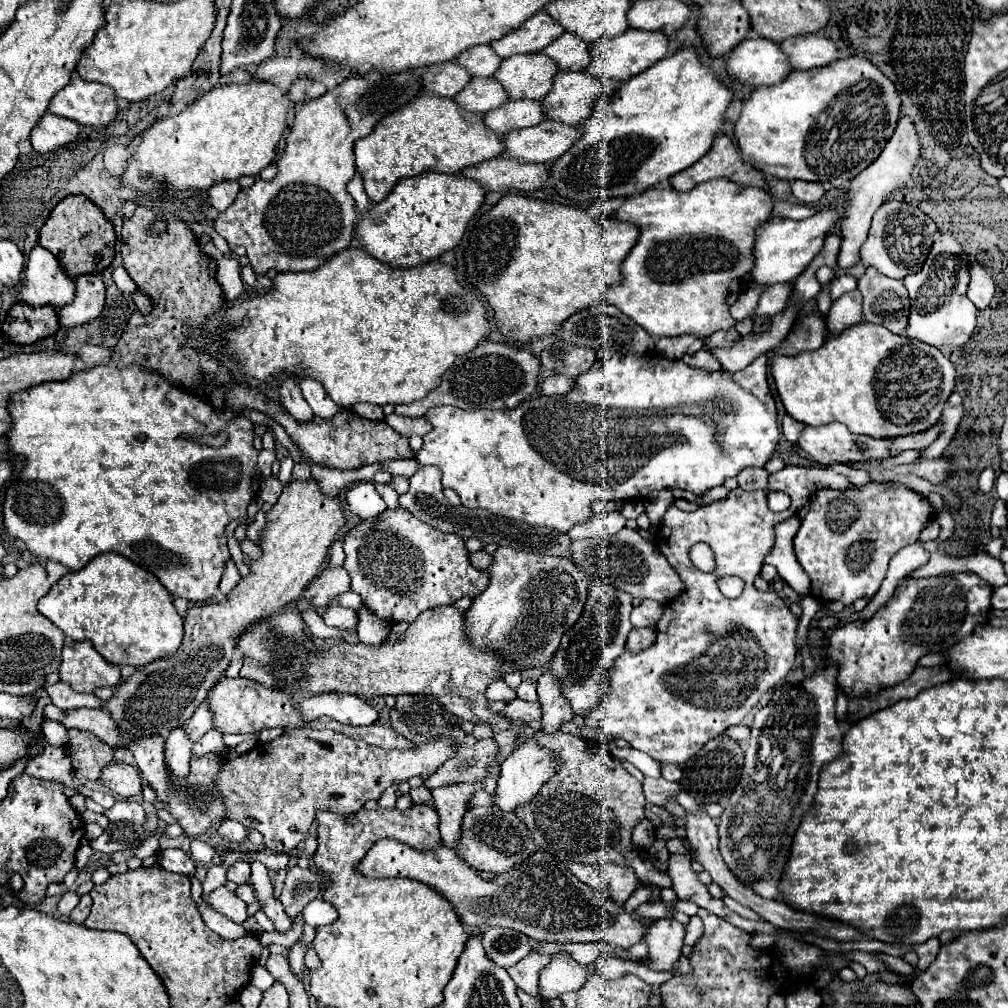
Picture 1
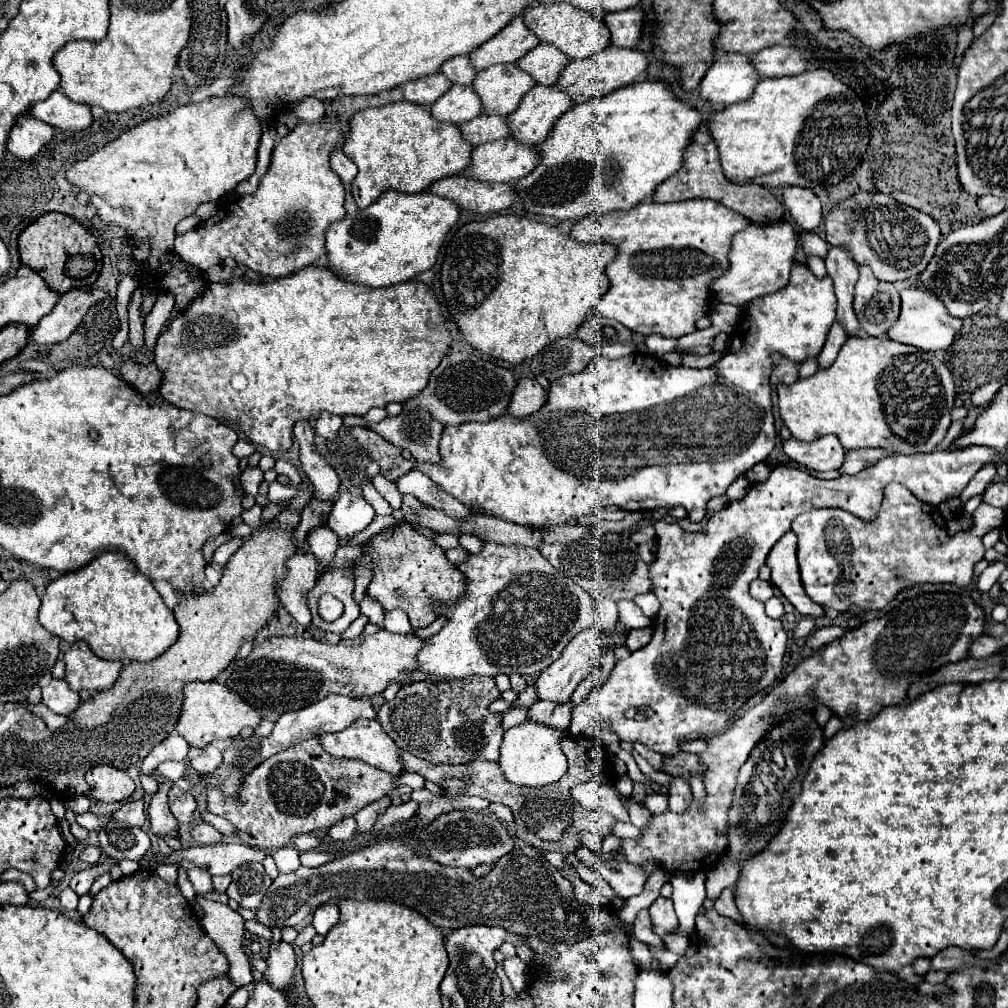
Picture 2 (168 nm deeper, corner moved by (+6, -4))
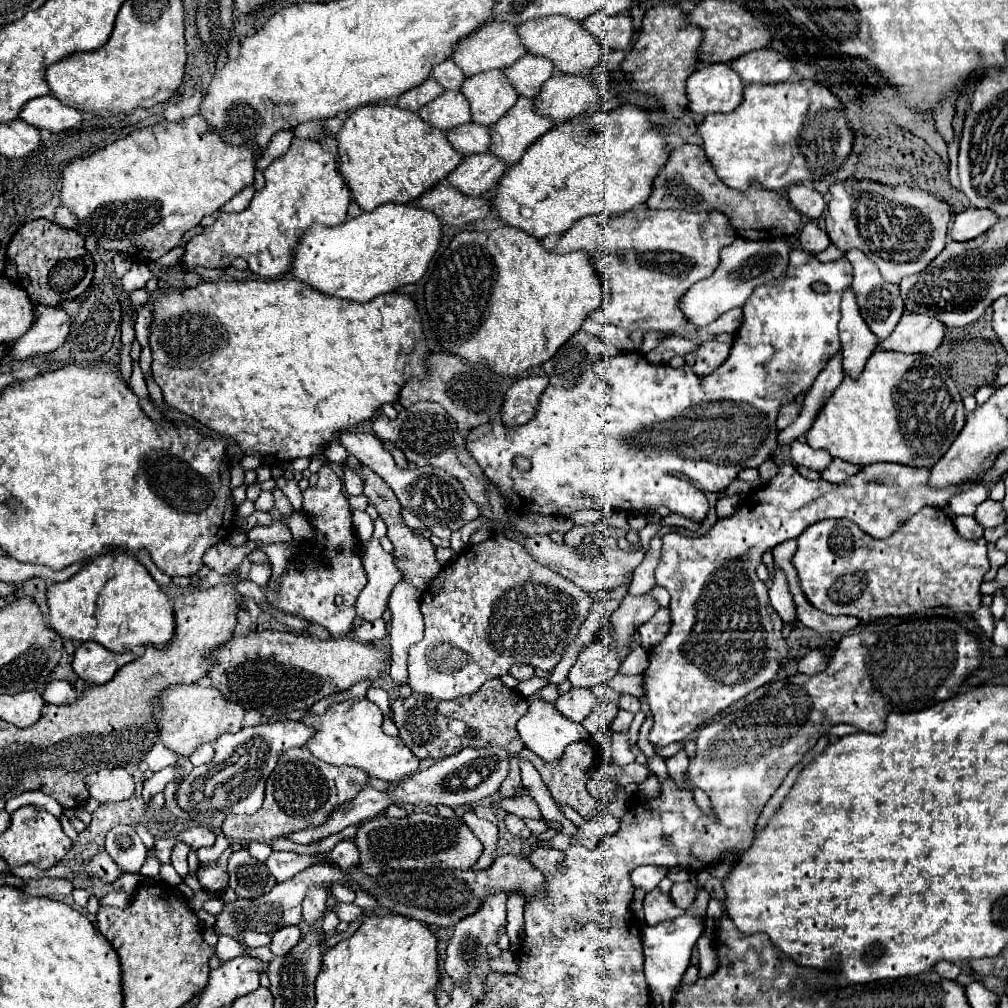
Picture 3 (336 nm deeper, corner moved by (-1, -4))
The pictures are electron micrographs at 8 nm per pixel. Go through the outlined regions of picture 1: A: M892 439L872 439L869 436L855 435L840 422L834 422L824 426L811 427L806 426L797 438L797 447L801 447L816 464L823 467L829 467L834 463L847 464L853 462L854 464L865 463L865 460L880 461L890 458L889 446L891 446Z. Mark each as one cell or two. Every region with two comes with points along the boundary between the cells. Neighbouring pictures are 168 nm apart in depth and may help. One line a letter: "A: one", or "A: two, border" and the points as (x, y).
A: one

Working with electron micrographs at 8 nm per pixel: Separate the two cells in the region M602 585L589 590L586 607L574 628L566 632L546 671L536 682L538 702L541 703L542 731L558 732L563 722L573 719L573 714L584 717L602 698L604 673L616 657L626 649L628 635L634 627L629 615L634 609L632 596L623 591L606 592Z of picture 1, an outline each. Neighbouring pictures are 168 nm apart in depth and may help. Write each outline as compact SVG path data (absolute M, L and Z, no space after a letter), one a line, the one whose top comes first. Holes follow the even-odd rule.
M593 585L589 590L586 607L574 628L566 632L555 657L549 664L550 672L562 681L562 691L570 700L575 714L584 717L602 698L604 673L616 657L626 649L628 635L634 627L629 615L634 609L632 596L623 591L606 592L602 585Z
M549 667L538 677L536 692L542 709L542 731L558 732L563 722L573 719L570 700L562 691L561 679L550 672Z

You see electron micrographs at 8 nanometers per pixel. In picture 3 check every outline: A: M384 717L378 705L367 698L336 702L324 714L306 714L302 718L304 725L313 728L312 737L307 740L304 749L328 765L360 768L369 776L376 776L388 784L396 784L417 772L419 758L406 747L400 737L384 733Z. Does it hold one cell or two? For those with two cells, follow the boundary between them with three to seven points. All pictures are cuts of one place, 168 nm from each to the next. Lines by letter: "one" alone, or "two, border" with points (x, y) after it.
A: one

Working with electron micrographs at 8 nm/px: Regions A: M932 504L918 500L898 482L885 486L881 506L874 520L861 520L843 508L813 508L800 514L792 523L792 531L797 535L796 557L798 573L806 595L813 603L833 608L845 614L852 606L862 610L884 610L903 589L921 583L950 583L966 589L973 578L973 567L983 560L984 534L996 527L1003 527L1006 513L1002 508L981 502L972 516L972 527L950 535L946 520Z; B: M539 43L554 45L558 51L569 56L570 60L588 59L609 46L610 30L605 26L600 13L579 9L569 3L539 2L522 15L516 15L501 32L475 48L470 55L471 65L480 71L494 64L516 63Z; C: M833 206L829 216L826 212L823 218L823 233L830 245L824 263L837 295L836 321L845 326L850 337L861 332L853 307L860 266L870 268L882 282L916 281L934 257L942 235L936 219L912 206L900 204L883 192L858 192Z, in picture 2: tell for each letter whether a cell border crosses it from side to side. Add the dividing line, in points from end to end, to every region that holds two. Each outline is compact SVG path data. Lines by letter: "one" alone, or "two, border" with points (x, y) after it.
A: one
B: two, border (522, 15), (524, 24), (540, 42)
C: two, border (830, 247), (832, 245), (839, 245), (847, 248), (851, 252), (852, 258), (860, 265)

